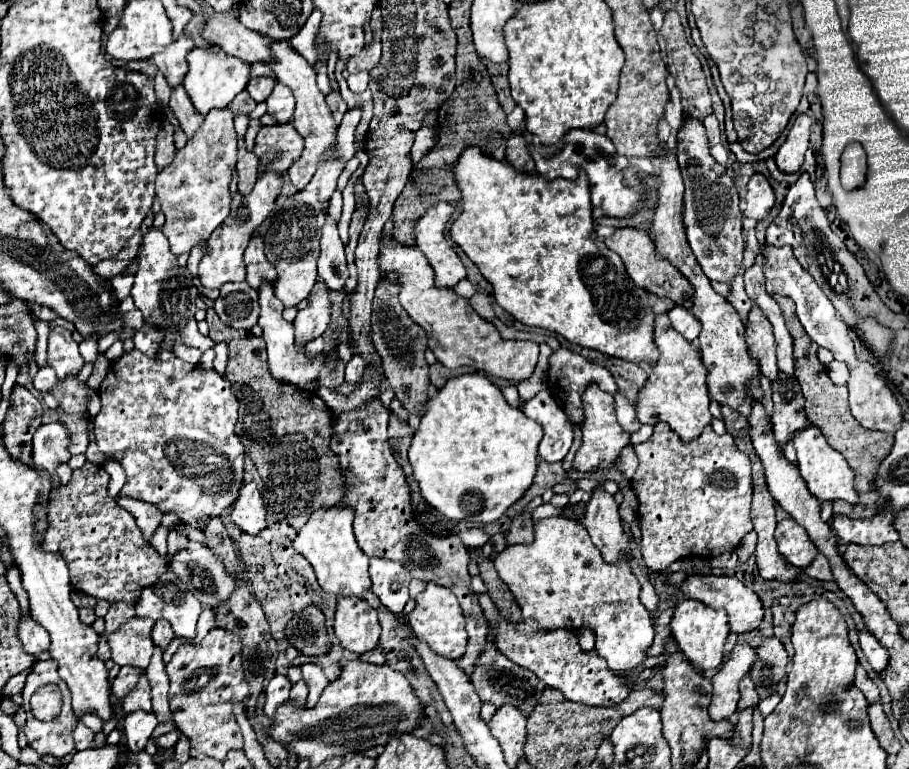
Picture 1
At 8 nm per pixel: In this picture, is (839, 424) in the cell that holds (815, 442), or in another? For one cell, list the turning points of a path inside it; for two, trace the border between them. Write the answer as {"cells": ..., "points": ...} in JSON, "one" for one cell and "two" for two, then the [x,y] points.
{"cells":"two","points":[[810,424],[818,427],[825,436],[827,443],[834,450],[840,451],[843,454],[849,467],[854,471],[854,482]]}

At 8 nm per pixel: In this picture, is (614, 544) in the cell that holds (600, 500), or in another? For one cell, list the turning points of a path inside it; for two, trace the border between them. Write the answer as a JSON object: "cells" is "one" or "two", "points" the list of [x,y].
{"cells":"one","points":[[607,519]]}

